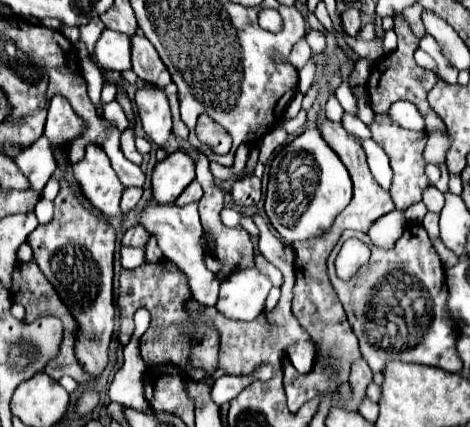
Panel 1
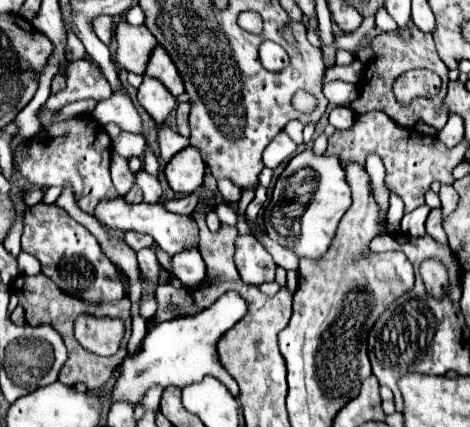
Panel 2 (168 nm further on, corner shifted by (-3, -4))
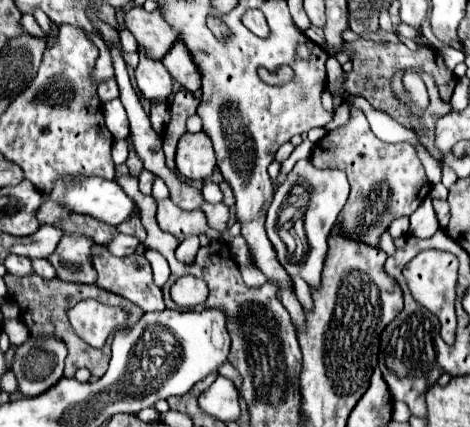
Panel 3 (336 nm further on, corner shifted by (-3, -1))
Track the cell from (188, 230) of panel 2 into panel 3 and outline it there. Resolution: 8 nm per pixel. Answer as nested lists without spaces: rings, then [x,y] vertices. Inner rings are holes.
[[[78,178],[70,182],[58,180],[50,196],[78,214],[94,216],[96,220],[104,220],[106,224],[112,224],[112,226],[118,226],[130,220],[134,214],[134,202],[126,196],[126,192],[114,180],[104,180],[104,178]]]

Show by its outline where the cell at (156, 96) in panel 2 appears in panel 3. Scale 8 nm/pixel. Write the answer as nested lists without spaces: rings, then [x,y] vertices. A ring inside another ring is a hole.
[[[138,50],[140,64],[136,68],[136,84],[142,96],[150,102],[166,100],[172,94],[172,78],[162,62],[146,58],[144,50]]]

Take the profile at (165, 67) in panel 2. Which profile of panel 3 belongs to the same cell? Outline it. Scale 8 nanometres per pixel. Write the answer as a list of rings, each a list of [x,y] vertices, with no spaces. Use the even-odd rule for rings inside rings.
[[[176,42],[172,44],[172,48],[168,50],[168,56],[162,58],[164,66],[168,68],[170,76],[182,84],[186,90],[196,92],[200,88],[200,74],[196,70],[196,64],[190,58],[190,52],[186,50],[184,44]]]

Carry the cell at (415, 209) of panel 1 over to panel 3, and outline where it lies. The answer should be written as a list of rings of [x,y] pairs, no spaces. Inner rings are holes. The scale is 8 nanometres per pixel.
[[[426,198],[418,210],[410,216],[410,232],[418,238],[430,238],[436,230],[438,230],[438,220],[436,220],[436,214],[434,214],[434,208],[432,208],[432,200]]]

